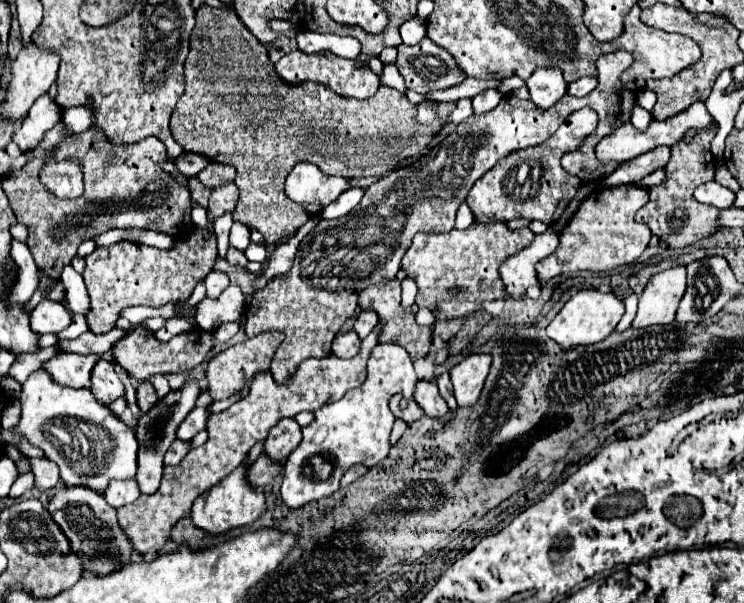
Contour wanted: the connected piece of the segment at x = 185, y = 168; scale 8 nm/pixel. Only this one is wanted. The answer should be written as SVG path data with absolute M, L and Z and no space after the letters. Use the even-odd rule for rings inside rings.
M191 152L189 156L181 156L181 158L177 160L179 172L181 172L183 176L187 176L187 178L199 174L207 164L209 164L209 158L207 158L207 156L203 156L203 154L193 154L193 152Z

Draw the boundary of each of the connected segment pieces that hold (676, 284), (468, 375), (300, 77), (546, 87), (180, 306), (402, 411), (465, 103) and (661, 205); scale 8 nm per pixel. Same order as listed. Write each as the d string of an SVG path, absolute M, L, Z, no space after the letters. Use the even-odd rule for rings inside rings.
M671 266L651 276L639 298L639 310L633 320L635 328L647 328L653 324L671 324L677 314L677 306L687 290L685 266Z
M469 354L451 368L451 382L459 406L471 406L477 402L483 382L489 374L491 354Z
M295 50L291 54L285 54L279 62L275 62L275 72L285 84L297 86L303 82L317 82L327 88L331 88L335 94L341 96L355 96L355 98L371 98L377 88L379 88L379 78L375 72L367 66L359 66L357 62L349 62L345 58L335 56L333 52L317 52L317 54L307 54L301 50Z
M537 68L527 78L527 88L529 88L531 100L539 108L551 108L567 94L567 84L559 68Z
M202 280L197 283L188 301L176 302L178 313L174 318L183 318L184 316L180 312L182 310L186 310L186 309L193 307L195 304L199 303L205 296L206 296L206 288Z
M411 398L411 400L407 400L407 402L403 404L403 408L395 406L395 408L393 408L393 412L395 412L395 416L403 418L407 424L411 424L411 422L415 422L415 420L419 420L419 418L423 416L423 410L417 406L417 402L415 402L413 398Z
M471 98L457 100L457 102L455 102L455 108L451 110L449 118L447 118L443 124L453 124L453 126L459 126L459 124L461 124L461 122L465 122L471 114L473 114L473 110L471 110Z
M713 120L711 126L697 130L697 134L691 138L691 142L685 142L681 138L673 148L671 148L671 160L665 168L665 182L659 186L653 186L649 190L649 202L637 212L639 222L645 222L653 234L661 238L671 248L681 248L687 244L695 244L697 240L713 234L719 230L717 216L719 210L707 204L701 204L693 198L693 190L703 184L713 180L715 174L715 160L711 154L711 140L715 138L719 130L719 124Z

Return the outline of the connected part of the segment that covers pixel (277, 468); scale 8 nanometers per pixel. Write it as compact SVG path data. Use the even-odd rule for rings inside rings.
M261 454L249 468L247 476L251 480L251 484L255 484L255 488L261 488L261 486L267 486L277 474L281 474L283 470L283 464L271 460L267 454Z

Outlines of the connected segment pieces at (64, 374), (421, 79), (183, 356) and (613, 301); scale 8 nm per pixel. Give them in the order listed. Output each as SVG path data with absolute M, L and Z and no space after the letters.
M59 352L51 360L43 362L43 368L56 383L75 389L89 388L91 368L95 366L97 358L97 354Z
M427 36L417 46L401 44L395 64L405 78L405 86L419 94L447 90L467 78L455 58Z
M139 324L113 346L113 358L117 364L121 364L123 370L133 374L137 380L149 380L153 374L171 374L195 368L205 360L211 348L213 348L213 336L211 332L205 332L201 328L193 328L189 332L173 336L169 342L161 342L155 338L153 330Z
M595 288L579 290L575 296L571 296L565 302L561 312L551 320L551 324L547 326L547 336L553 338L563 348L579 346L579 344L583 344L583 346L595 344L595 342L601 342L603 338L607 338L615 330L623 312L625 312L623 300L619 296L615 296L613 292L607 294L607 292L601 292Z

